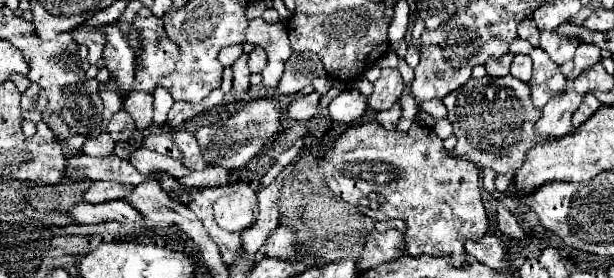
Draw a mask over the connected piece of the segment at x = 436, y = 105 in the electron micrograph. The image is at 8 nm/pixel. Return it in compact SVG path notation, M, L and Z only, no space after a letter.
M434 98L434 100L428 100L428 102L420 102L418 104L424 112L428 112L432 118L446 118L446 108L444 108L444 104L442 104L442 100L438 98Z

